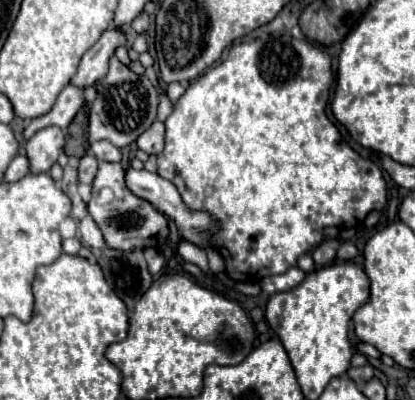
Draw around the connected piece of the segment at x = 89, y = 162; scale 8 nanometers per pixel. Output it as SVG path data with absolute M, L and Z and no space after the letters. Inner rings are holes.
M85 153L79 165L79 183L91 183L97 173L97 159L93 153Z

